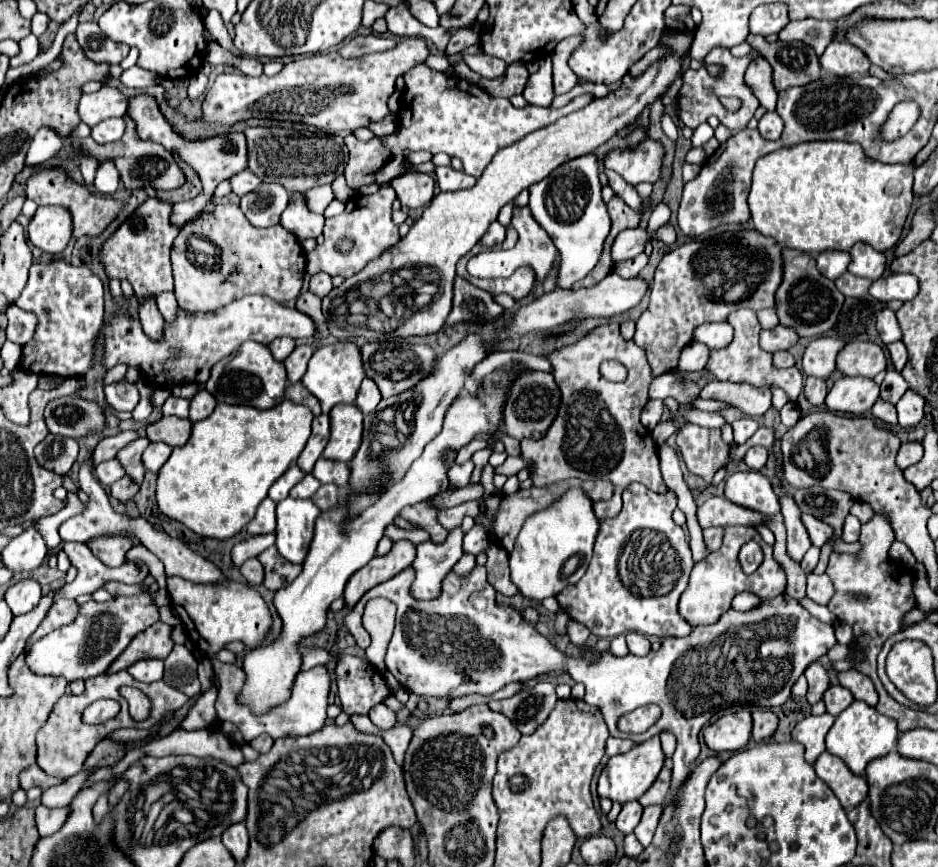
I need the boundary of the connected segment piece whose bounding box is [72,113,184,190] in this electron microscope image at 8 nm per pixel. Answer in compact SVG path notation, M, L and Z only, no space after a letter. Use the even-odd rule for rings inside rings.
M126 113L123 116L126 122L126 132L122 136L122 140L116 140L112 144L96 144L92 138L74 138L72 140L72 148L78 154L90 154L94 156L98 162L104 160L112 160L114 166L120 172L120 182L124 184L126 190L140 190L146 186L152 186L154 190L174 190L184 182L184 176L180 172L180 168L174 162L174 156L162 148L160 144L154 142L144 142L138 138L138 134L134 132L134 122Z

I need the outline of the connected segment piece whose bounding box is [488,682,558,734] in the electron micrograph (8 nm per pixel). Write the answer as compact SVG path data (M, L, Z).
M538 682L530 690L522 690L520 694L506 700L488 702L488 706L494 712L500 712L506 718L514 720L516 728L522 734L532 734L548 718L558 700L554 688L556 686L552 682Z

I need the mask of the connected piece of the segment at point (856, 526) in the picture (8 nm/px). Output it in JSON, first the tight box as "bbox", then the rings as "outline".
{"bbox":[842,514,860,542],"outline":[[[852,514],[846,516],[846,524],[844,524],[844,532],[842,532],[842,540],[844,542],[856,542],[860,534],[860,520]]]}

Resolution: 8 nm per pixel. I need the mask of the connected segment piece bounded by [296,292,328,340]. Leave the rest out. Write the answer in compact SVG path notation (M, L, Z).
M304 292L304 294L300 294L298 298L296 298L296 310L300 310L300 312L304 312L304 314L308 314L310 318L314 318L314 322L318 324L318 340L320 338L326 338L328 334L328 330L326 330L326 320L324 320L324 316L322 316L322 310L320 310L320 298L318 296L314 296L312 292Z

